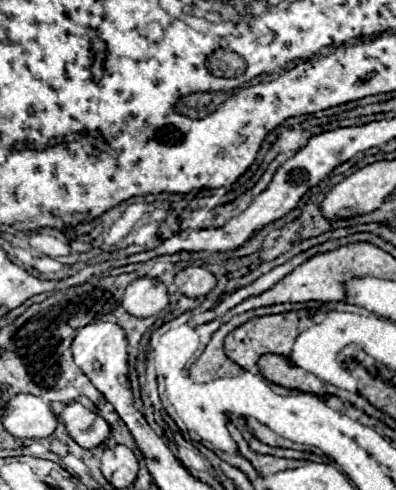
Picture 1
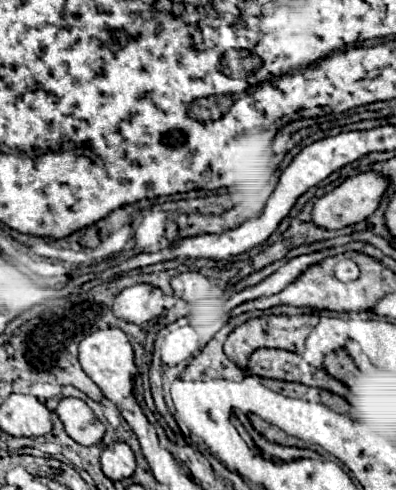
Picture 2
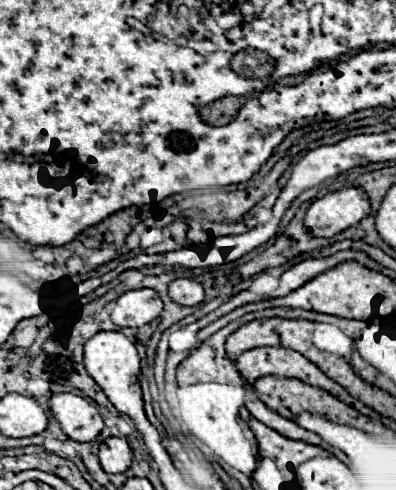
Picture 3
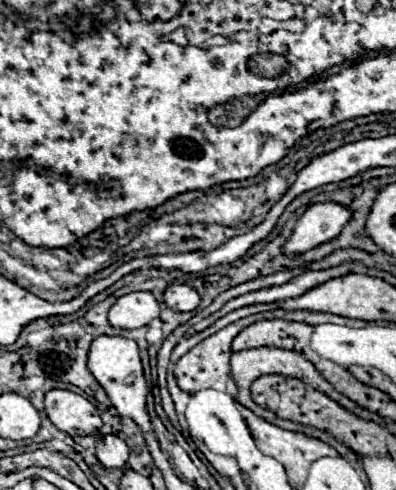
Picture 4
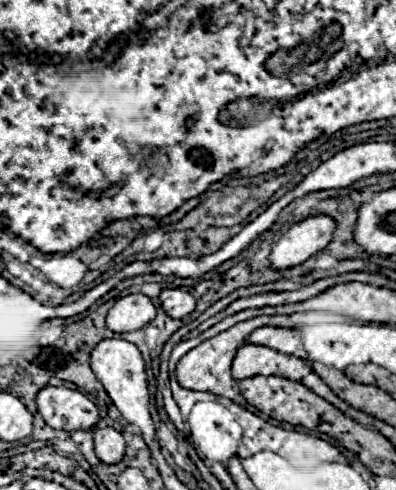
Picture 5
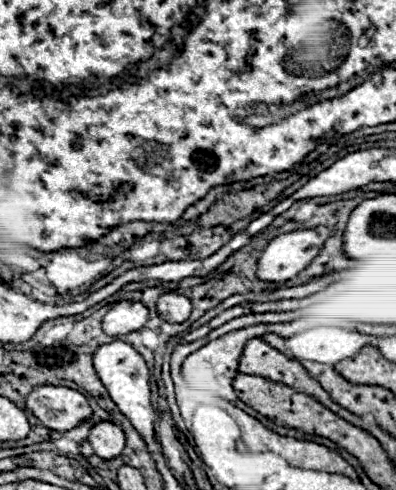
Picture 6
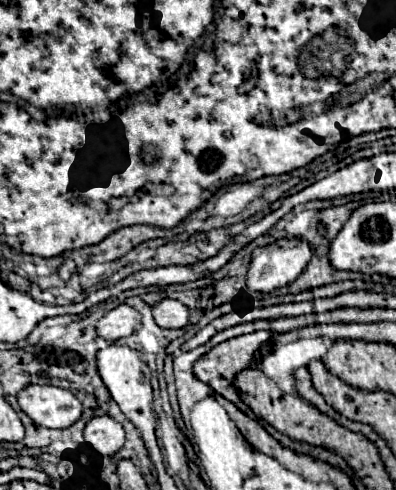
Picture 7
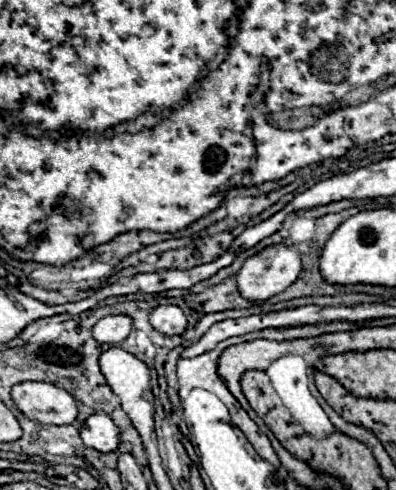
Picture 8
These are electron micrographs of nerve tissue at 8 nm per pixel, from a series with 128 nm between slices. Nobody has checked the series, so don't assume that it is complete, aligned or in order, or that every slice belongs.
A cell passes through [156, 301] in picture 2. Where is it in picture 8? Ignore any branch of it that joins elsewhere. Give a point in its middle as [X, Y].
[114, 329]

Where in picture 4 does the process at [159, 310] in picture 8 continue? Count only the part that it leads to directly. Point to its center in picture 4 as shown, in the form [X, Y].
[181, 298]

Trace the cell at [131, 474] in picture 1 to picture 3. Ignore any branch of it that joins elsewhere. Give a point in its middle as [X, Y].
[116, 454]

